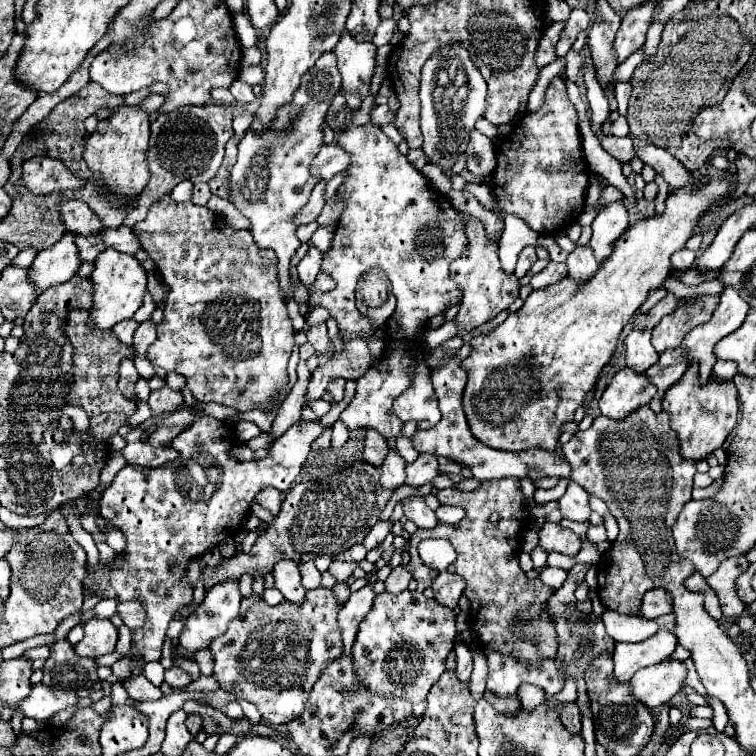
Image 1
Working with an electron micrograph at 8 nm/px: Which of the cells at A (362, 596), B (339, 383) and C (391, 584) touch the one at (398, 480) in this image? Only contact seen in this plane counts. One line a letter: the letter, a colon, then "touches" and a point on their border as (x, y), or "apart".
A: apart
B: apart
C: apart

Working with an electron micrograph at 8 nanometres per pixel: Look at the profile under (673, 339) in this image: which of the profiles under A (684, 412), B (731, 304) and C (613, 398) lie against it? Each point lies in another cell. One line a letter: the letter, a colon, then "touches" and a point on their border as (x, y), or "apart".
A: apart
B: touches (702, 323)
C: apart

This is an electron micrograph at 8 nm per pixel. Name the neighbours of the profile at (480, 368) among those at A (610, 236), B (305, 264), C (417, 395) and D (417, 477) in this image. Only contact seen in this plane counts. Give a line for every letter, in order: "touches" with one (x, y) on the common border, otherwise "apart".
A: touches (613, 246)
B: apart
C: apart
D: apart

